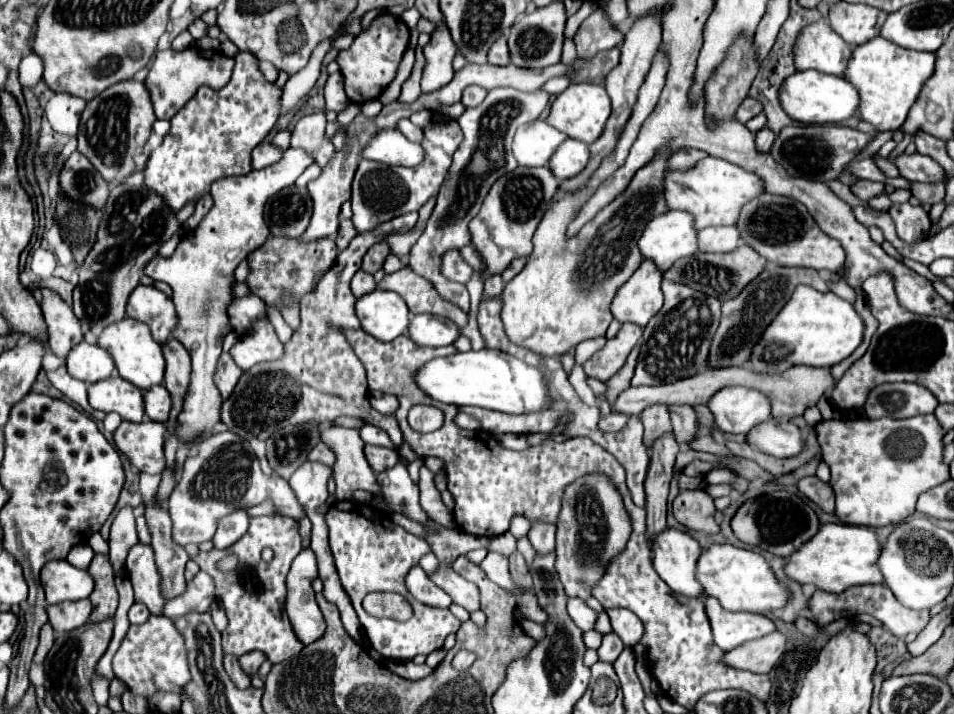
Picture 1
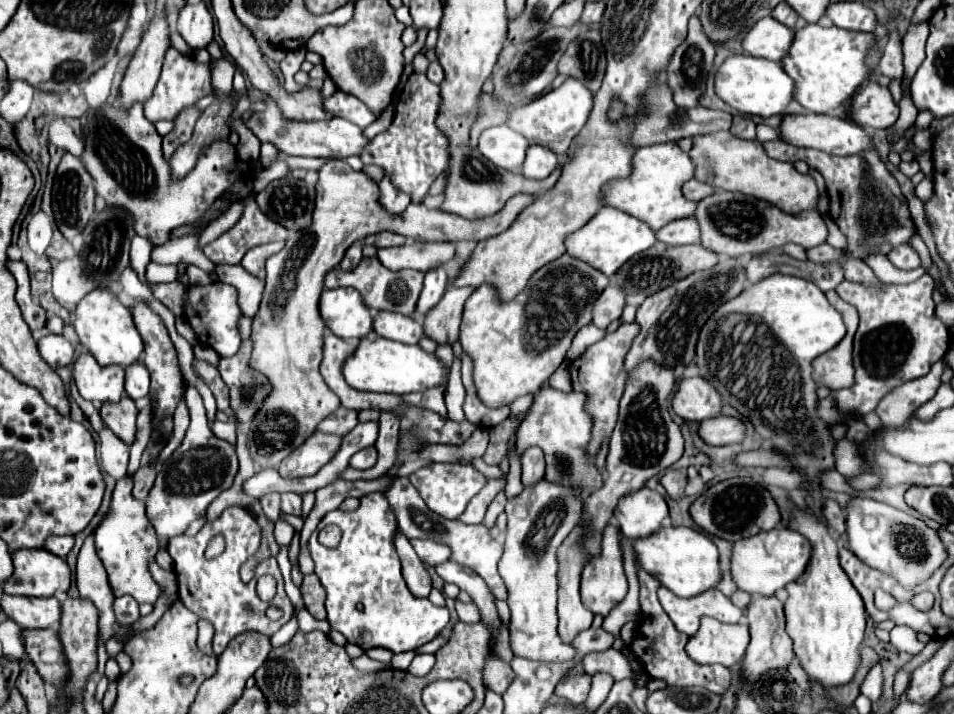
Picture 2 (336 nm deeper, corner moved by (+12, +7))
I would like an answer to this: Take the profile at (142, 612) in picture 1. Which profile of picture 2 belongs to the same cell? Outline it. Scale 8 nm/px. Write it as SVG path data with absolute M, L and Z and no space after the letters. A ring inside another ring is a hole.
M131 596L115 598L113 610L115 610L115 618L117 618L119 626L129 626L129 624L133 624L141 616L139 614L139 604Z

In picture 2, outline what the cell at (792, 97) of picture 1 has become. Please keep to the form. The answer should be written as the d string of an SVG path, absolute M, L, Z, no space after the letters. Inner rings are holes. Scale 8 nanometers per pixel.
M737 54L729 56L717 70L715 74L715 94L735 108L741 114L751 114L751 116L773 116L773 114L785 114L787 104L793 100L793 80L785 74L779 62L765 60L765 58L755 58L749 54Z

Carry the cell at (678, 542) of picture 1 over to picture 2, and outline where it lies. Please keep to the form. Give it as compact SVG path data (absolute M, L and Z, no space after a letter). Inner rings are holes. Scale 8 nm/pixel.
M647 486L635 490L635 494L625 494L615 508L619 528L631 540L657 532L667 516L665 498Z

